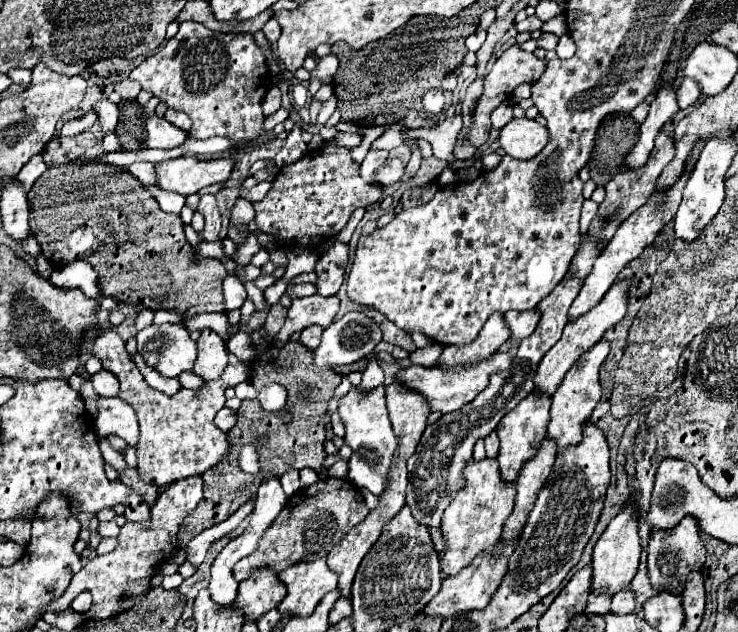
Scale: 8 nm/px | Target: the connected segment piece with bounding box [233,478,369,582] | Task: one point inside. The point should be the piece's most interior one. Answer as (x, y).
(316, 519)

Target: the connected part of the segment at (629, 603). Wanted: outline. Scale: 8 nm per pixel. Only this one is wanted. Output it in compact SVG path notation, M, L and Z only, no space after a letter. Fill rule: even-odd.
M623 590L613 596L613 604L611 604L613 614L631 614L633 610L635 610L635 596L631 590Z

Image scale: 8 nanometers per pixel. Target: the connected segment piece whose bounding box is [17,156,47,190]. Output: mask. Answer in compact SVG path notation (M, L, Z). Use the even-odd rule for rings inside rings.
M41 156L31 158L29 164L25 164L23 170L17 174L17 182L23 186L23 190L29 190L29 188L33 186L33 182L35 182L45 170L47 170L47 166L45 166L45 162L43 162Z

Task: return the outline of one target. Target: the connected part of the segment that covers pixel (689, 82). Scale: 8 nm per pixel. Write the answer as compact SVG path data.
M683 78L679 90L677 90L677 102L681 108L693 106L701 98L701 86L693 78Z

